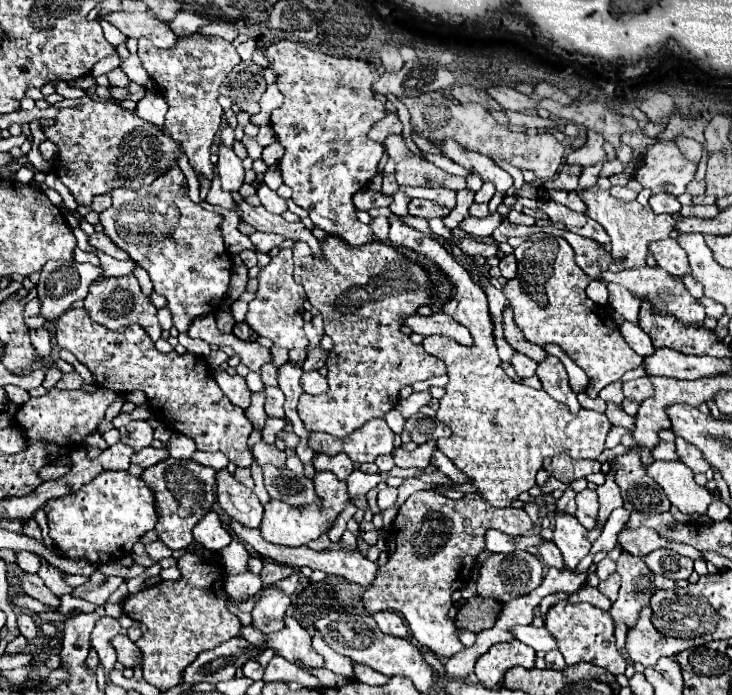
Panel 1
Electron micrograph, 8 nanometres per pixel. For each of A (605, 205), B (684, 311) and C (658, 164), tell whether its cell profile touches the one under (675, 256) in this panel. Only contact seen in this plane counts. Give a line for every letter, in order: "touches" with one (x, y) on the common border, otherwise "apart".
A: touches (656, 241)
B: touches (665, 270)
C: apart

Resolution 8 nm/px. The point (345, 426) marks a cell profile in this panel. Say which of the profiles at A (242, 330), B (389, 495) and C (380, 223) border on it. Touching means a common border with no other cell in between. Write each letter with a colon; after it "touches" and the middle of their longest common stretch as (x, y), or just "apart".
A: apart
B: apart
C: touches (381, 240)

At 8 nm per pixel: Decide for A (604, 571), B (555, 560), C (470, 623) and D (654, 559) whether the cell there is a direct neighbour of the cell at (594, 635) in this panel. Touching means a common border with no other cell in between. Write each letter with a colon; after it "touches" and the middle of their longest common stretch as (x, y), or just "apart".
A: apart
B: apart
C: apart
D: apart

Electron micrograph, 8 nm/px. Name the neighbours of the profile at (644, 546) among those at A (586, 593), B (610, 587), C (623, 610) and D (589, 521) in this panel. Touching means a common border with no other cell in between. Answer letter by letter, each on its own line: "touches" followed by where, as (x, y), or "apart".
A: apart
B: apart
C: touches (631, 554)
D: apart

